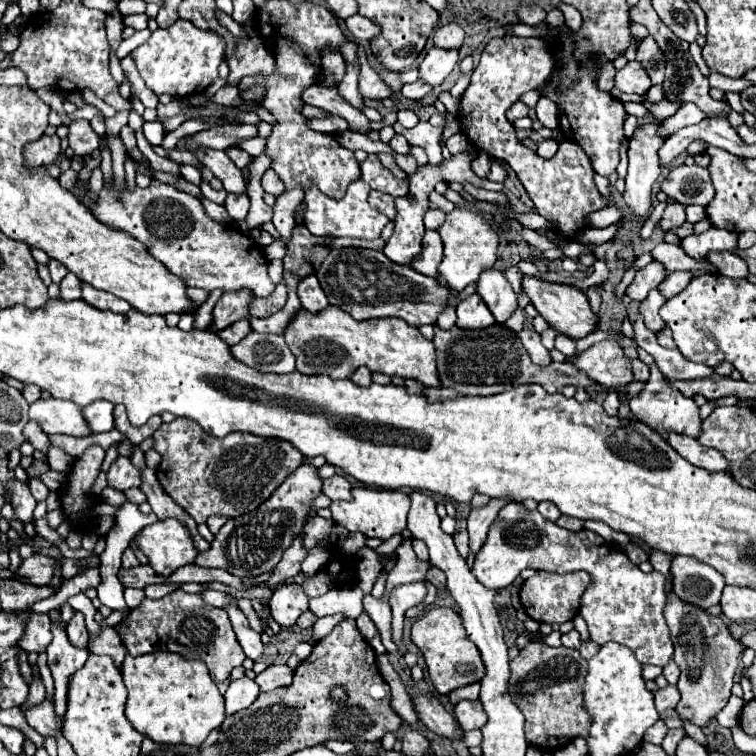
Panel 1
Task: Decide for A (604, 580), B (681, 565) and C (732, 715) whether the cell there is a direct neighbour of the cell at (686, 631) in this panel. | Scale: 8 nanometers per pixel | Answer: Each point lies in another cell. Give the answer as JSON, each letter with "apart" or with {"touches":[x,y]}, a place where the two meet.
{"A":{"touches":[668,628]},"B":{"touches":[688,602]},"C":{"touches":[723,705]}}

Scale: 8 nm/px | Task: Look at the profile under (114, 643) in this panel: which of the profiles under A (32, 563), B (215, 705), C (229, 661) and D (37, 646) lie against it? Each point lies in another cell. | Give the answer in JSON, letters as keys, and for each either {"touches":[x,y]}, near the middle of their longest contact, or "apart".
{"A":"apart","B":{"touches":[122,662]},"C":{"touches":[121,639]},"D":"apart"}

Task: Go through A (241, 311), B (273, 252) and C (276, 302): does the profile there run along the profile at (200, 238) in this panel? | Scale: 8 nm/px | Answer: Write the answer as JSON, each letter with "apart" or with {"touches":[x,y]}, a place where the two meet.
{"A":{"touches":[240,290]},"B":{"touches":[263,254]},"C":{"touches":[266,296]}}

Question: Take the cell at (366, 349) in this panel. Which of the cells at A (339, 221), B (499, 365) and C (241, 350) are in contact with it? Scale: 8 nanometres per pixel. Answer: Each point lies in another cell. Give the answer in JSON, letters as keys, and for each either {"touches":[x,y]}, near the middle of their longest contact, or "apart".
{"A":"apart","B":{"touches":[436,364]},"C":{"touches":[290,350]}}

